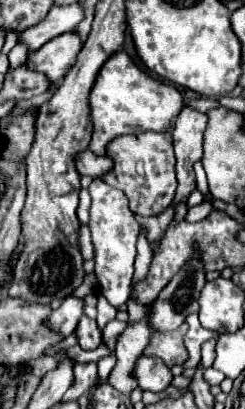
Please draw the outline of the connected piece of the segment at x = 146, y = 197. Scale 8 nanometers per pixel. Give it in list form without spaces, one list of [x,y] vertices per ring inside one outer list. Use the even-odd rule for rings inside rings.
[[[142,132],[120,136],[108,144],[108,158],[114,160],[114,168],[102,176],[102,180],[118,190],[122,190],[134,214],[140,216],[156,216],[164,208],[170,206],[176,190],[176,170],[174,170],[174,150],[172,150],[172,134],[156,134]]]

